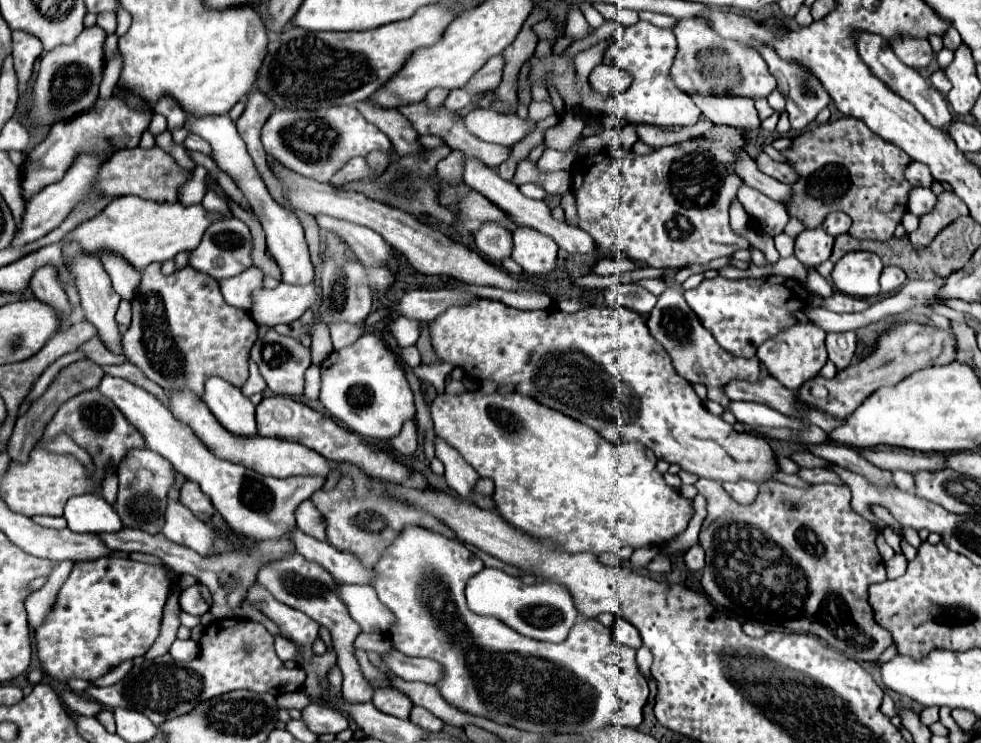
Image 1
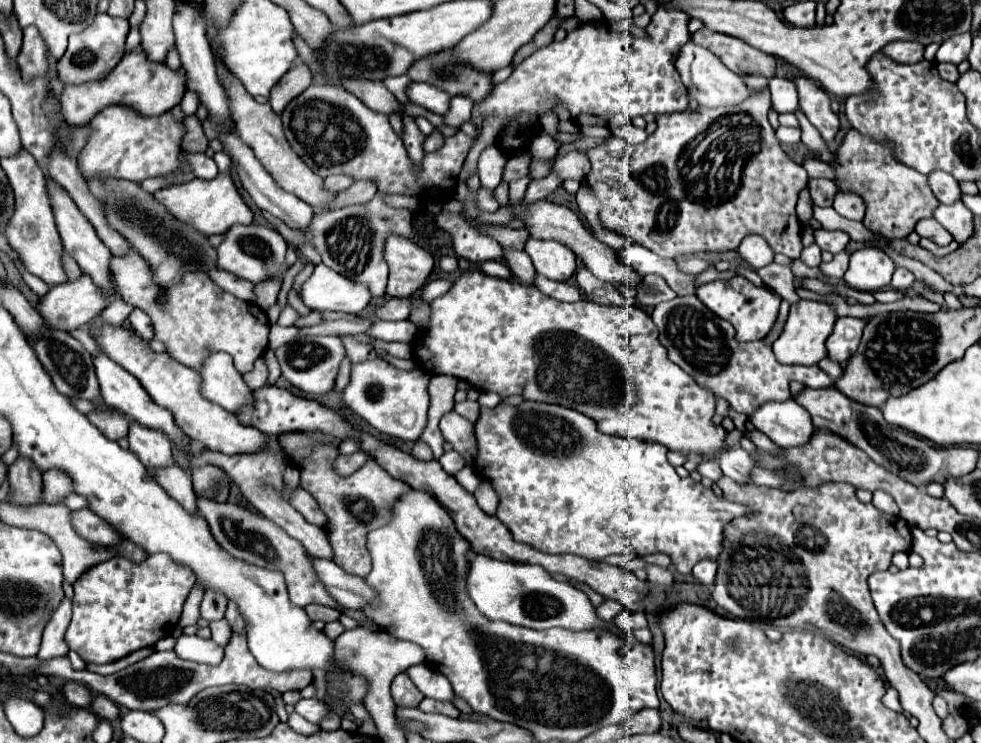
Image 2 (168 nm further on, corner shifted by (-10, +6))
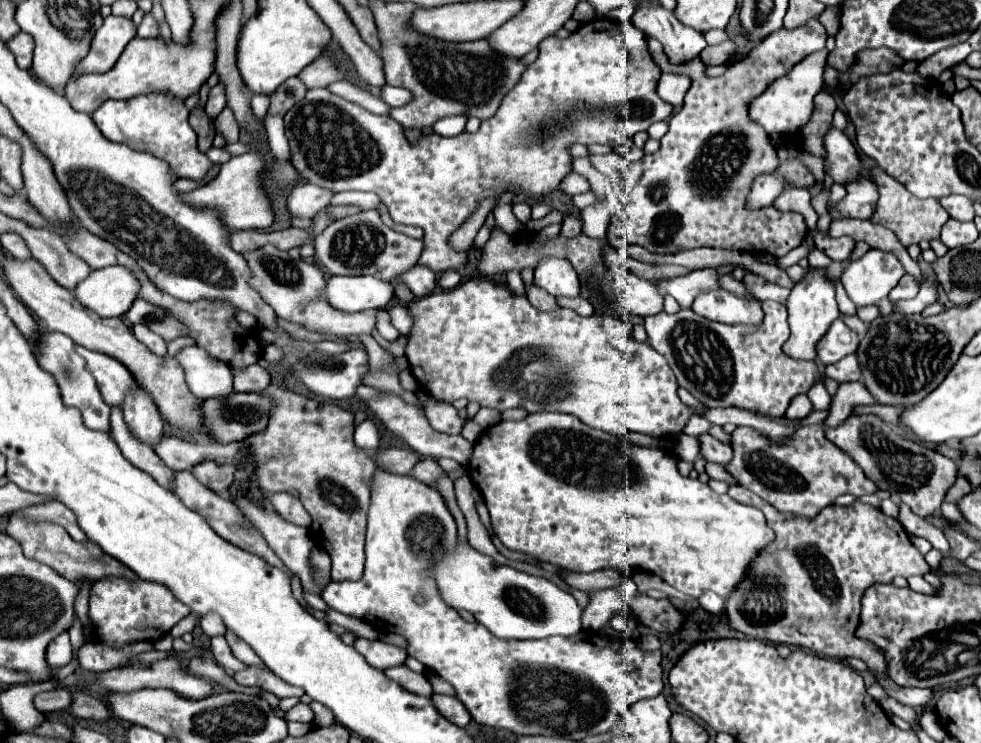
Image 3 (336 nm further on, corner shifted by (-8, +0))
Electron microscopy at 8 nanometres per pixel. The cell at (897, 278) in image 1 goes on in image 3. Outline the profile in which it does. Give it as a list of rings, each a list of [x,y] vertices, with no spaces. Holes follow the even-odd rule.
[[[904,275],[900,279],[900,283],[890,291],[890,299],[892,301],[898,301],[898,299],[910,299],[910,297],[916,297],[916,291],[918,291],[918,285],[914,281],[912,275]]]

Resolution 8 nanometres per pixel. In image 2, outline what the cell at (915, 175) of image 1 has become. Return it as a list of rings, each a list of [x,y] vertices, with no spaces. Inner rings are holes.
[[[934,171],[928,175],[928,183],[930,183],[930,189],[934,191],[934,195],[938,197],[940,203],[944,205],[954,205],[962,199],[962,189],[960,189],[960,183],[950,177],[948,173],[944,171]]]

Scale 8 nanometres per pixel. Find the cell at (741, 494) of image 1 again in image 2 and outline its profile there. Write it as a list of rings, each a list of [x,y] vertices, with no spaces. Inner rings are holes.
[[[734,447],[734,449],[718,455],[718,463],[720,463],[720,469],[726,477],[730,477],[738,483],[750,481],[750,471],[754,467],[754,461],[742,447]]]

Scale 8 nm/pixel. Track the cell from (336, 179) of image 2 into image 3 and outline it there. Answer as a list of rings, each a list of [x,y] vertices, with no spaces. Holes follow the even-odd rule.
[[[302,183],[300,187],[294,187],[288,195],[288,211],[292,215],[302,217],[314,217],[320,209],[330,205],[330,199],[334,197],[334,191],[316,187],[312,183]]]

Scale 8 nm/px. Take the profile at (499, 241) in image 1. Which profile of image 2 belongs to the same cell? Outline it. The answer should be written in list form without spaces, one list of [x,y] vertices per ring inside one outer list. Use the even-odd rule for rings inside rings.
[[[504,249],[506,253],[506,263],[512,269],[512,273],[526,285],[534,285],[536,279],[536,269],[526,255],[526,251],[514,251],[514,249]]]

